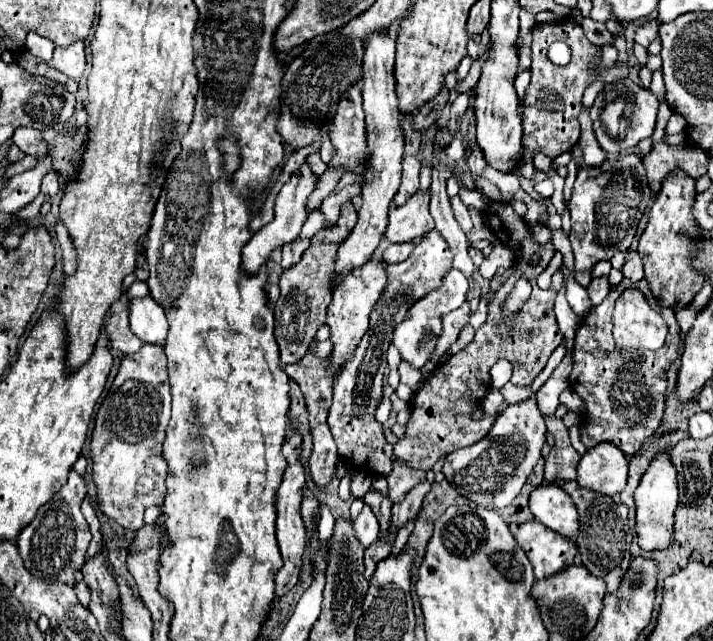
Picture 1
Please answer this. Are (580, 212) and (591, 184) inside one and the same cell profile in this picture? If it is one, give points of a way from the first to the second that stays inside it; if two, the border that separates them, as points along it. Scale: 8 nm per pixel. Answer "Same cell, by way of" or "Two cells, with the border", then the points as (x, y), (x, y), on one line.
Same cell, by way of (586, 198)

